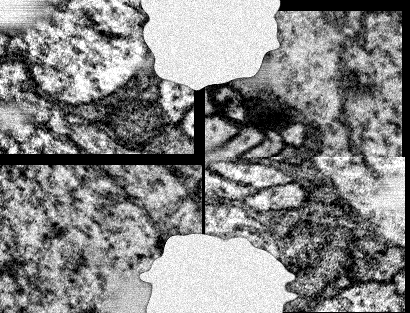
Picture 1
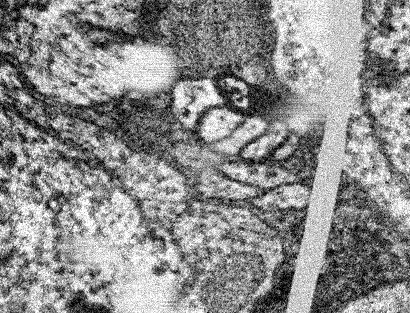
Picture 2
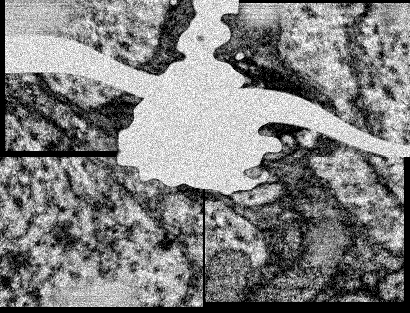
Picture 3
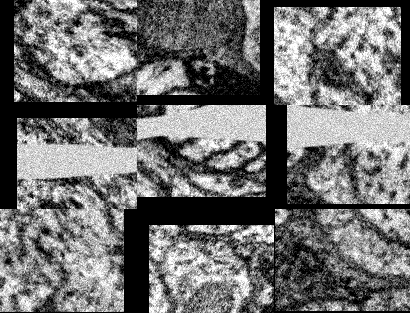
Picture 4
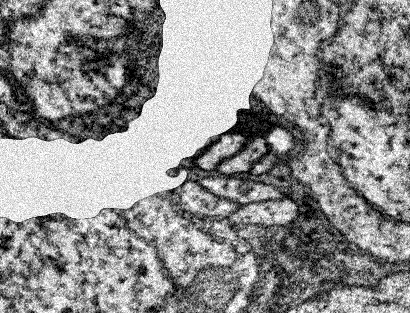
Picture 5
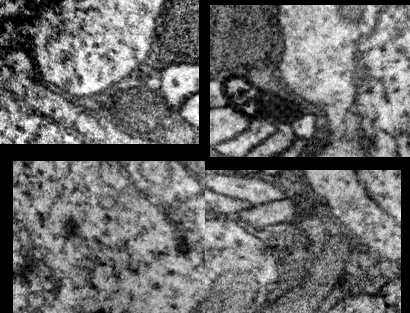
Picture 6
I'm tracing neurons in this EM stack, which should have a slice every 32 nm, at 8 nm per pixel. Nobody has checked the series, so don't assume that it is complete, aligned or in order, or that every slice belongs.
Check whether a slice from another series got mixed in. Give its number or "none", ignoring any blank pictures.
none

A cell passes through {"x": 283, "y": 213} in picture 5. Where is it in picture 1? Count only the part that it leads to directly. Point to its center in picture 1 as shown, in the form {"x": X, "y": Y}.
{"x": 291, "y": 197}

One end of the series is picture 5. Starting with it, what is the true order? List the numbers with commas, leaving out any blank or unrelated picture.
5, 4, 2, 1, 6, 3

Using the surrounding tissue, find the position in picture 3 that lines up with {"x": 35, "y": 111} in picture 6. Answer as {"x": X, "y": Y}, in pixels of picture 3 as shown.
{"x": 45, "y": 117}

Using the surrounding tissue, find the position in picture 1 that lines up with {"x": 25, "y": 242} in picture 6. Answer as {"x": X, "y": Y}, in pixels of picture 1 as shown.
{"x": 11, "y": 244}

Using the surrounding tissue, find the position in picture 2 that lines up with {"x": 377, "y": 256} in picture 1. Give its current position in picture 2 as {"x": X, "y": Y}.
{"x": 404, "y": 258}

